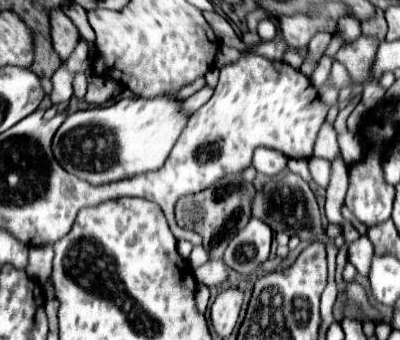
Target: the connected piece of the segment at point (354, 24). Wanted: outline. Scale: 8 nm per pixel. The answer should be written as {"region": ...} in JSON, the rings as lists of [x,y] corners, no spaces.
{"region":[[[343,16],[343,18],[339,20],[337,30],[343,34],[345,44],[349,44],[349,42],[353,42],[355,38],[359,38],[359,34],[361,34],[361,22],[359,22],[357,18],[353,18],[353,16]]]}

